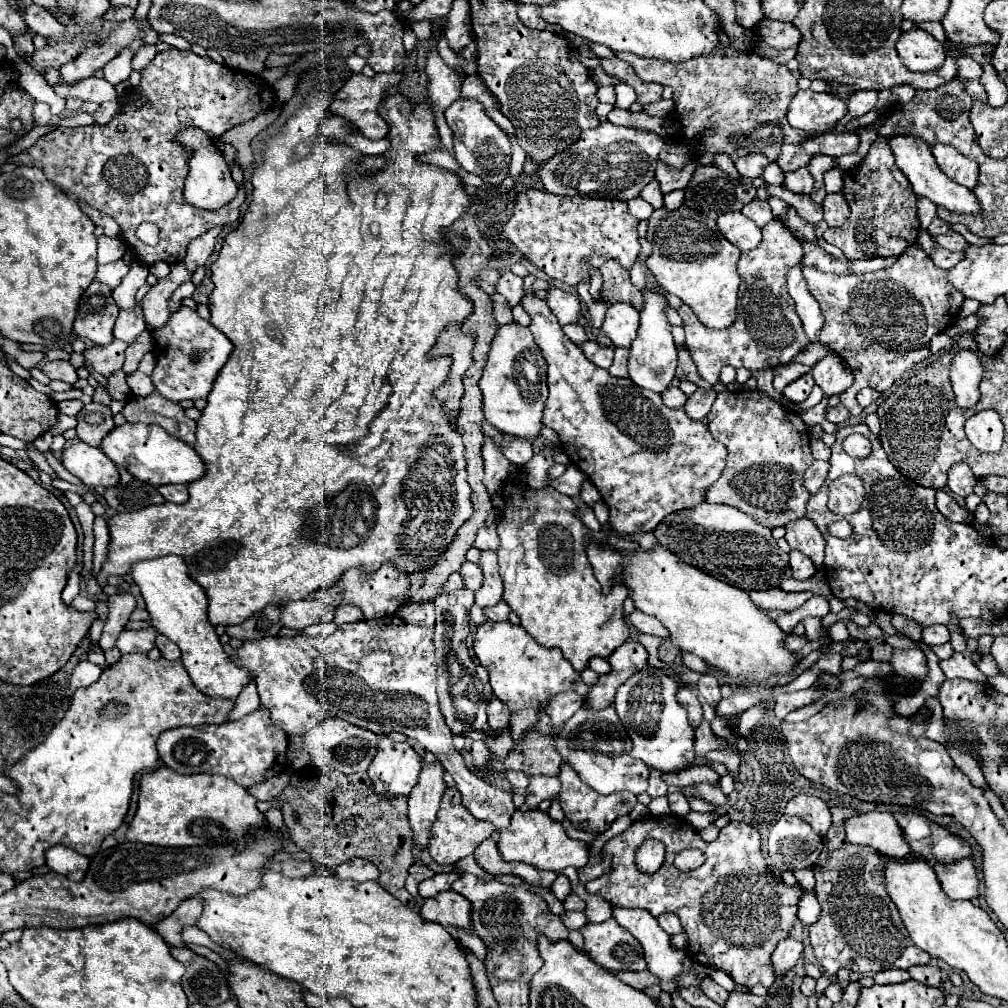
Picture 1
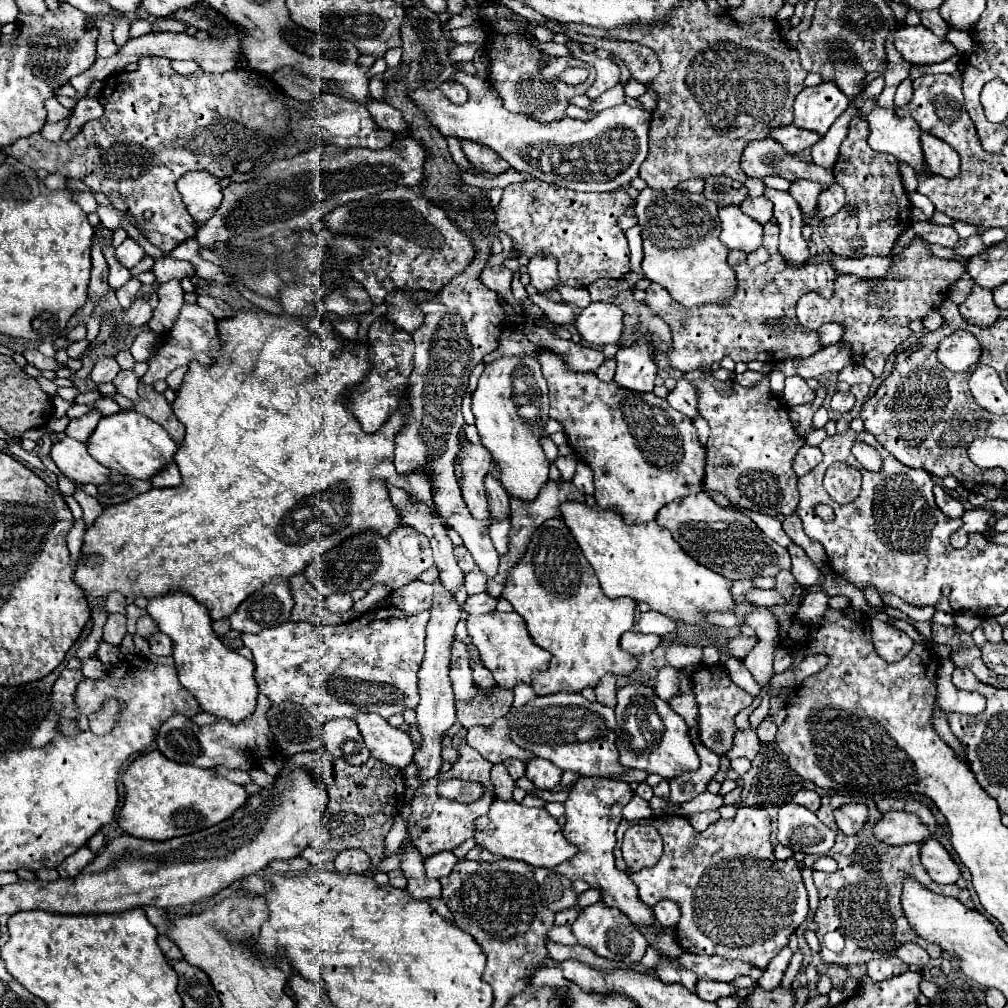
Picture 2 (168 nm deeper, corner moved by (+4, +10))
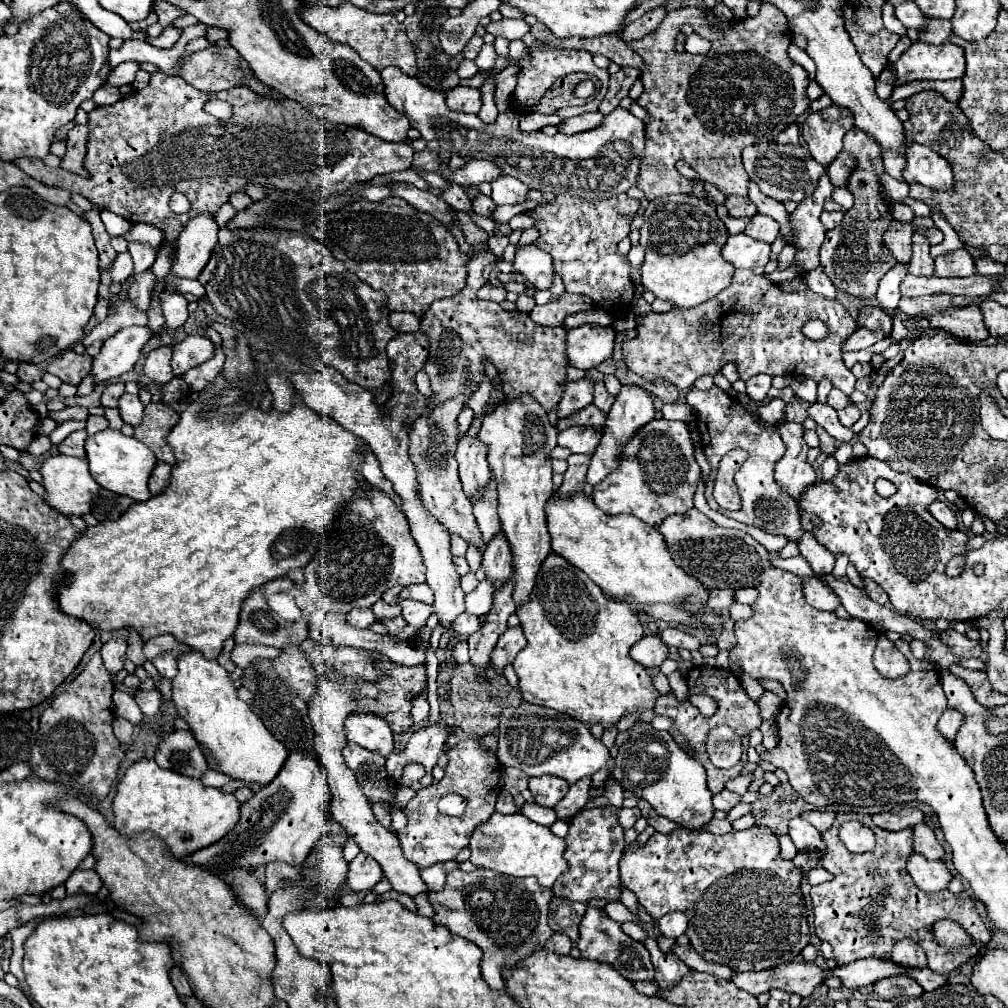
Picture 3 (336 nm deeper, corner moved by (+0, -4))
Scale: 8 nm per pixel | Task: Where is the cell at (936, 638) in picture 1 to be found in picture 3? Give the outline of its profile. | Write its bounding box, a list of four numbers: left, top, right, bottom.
[940,630,982,658]

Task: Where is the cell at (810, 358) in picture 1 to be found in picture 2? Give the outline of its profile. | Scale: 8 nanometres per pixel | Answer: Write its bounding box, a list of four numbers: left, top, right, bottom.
[820,322,844,346]

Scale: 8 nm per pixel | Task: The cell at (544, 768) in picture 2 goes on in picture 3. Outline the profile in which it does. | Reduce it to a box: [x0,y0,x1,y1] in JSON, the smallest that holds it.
[528,776,570,808]

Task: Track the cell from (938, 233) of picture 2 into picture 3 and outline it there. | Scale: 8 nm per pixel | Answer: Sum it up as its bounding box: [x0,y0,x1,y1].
[936,250,976,276]

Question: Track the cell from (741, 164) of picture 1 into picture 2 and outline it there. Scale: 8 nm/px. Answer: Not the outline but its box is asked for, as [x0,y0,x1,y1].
[742,138,834,186]

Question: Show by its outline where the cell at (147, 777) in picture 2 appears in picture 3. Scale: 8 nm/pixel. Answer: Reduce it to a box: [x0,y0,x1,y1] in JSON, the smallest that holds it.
[114,760,240,858]

